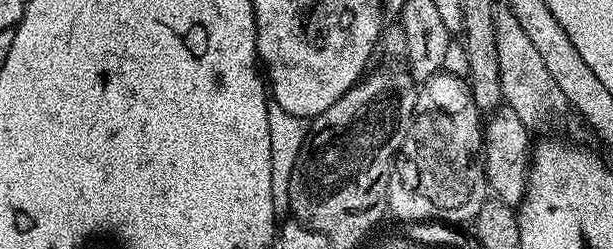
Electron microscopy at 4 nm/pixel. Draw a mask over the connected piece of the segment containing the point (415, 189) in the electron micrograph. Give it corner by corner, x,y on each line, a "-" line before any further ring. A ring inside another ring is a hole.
438,73
432,75
430,79
424,80
420,84
417,92
417,99
413,103
413,116
409,118
409,127
405,130
405,138
408,143
405,144
405,155
402,156
401,163
398,164
397,173
390,177
390,191
392,192
393,208
396,208
400,215
404,216
423,216
423,215
440,215
441,223
445,225
465,225
468,224
483,209
485,200
490,194
489,182
485,179
485,165
482,159
483,155
483,115
477,110
473,93
469,90
469,84
464,78
457,75
445,75

